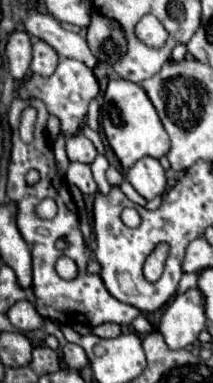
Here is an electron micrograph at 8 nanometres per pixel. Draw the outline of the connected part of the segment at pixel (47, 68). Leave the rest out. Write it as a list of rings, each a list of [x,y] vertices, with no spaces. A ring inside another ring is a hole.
[[[36,41],[32,45],[32,63],[30,63],[30,71],[38,73],[38,75],[52,75],[54,69],[58,65],[58,55],[56,51],[46,43],[46,41]]]

